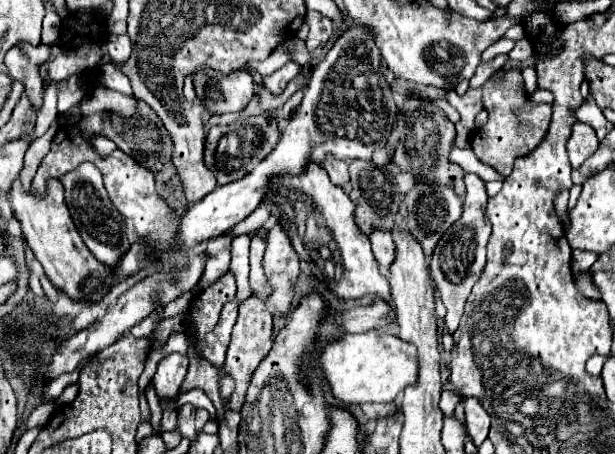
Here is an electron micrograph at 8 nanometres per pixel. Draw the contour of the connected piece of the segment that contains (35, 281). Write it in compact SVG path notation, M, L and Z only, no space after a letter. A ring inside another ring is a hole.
M20 238L23 240L25 247L25 259L30 276L30 289L32 289L32 293L34 293L36 297L46 297L44 291L42 291L42 287L40 287L40 277L44 274L43 267L36 259L30 247L28 247L28 244L24 241L24 238Z

